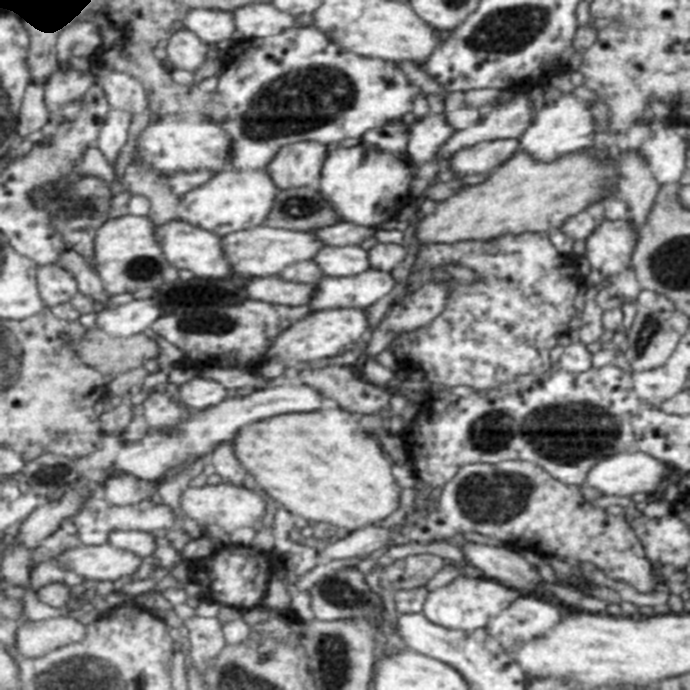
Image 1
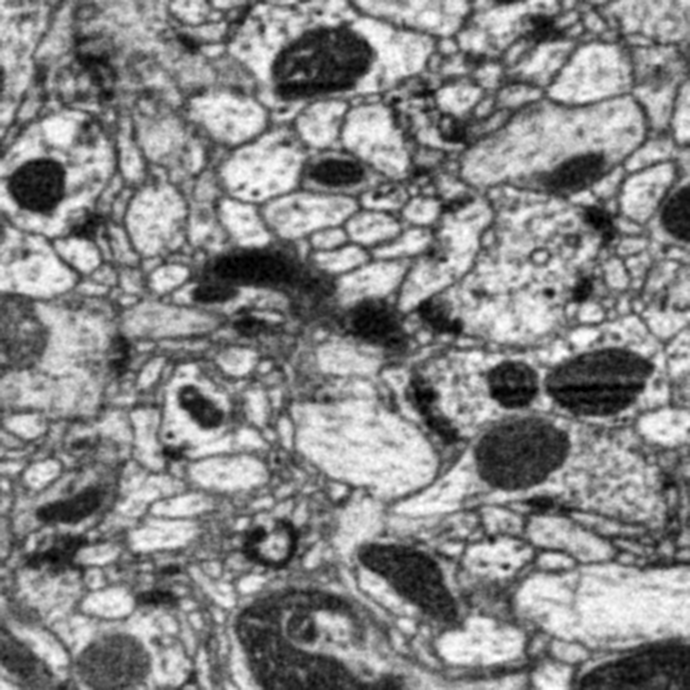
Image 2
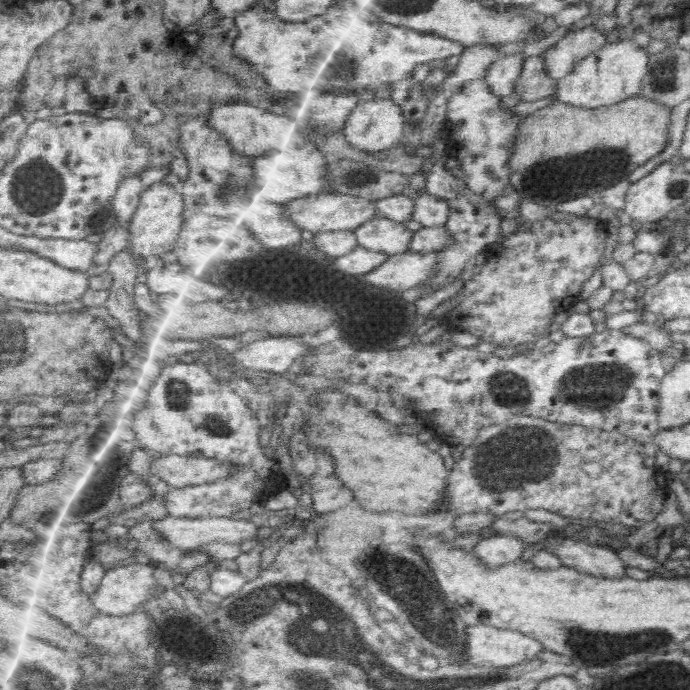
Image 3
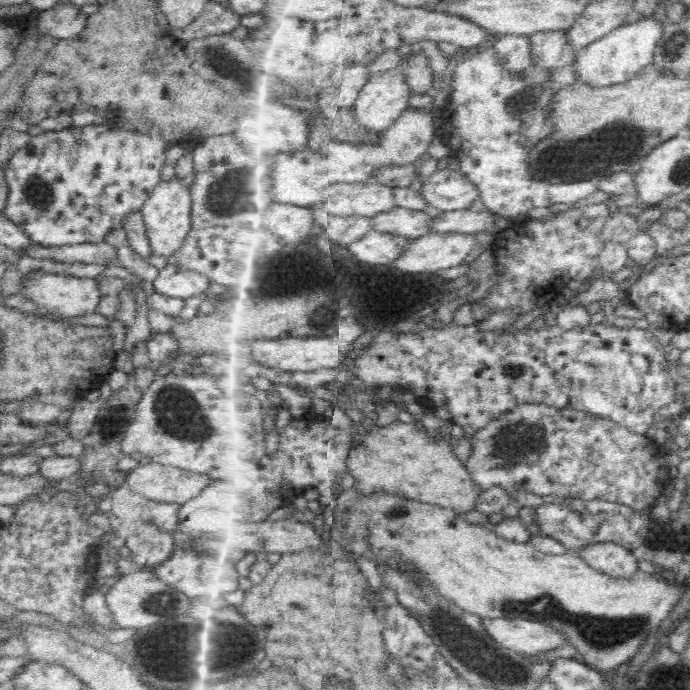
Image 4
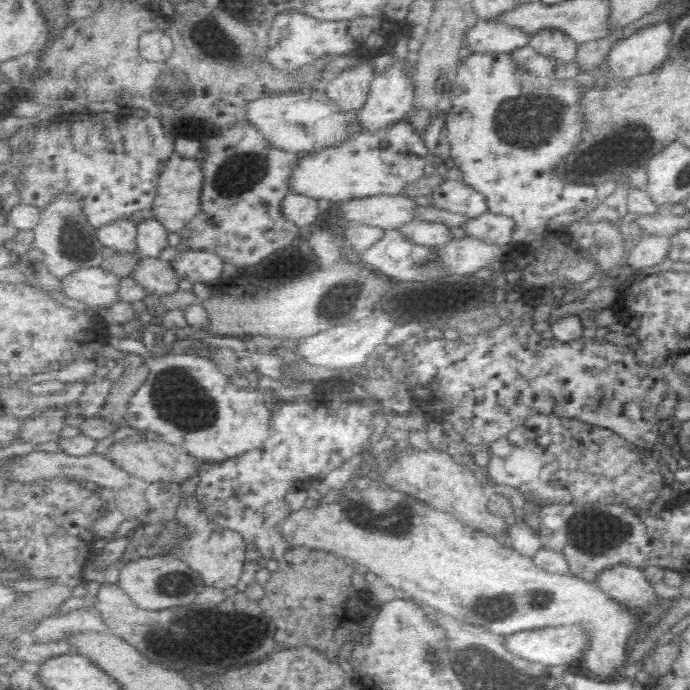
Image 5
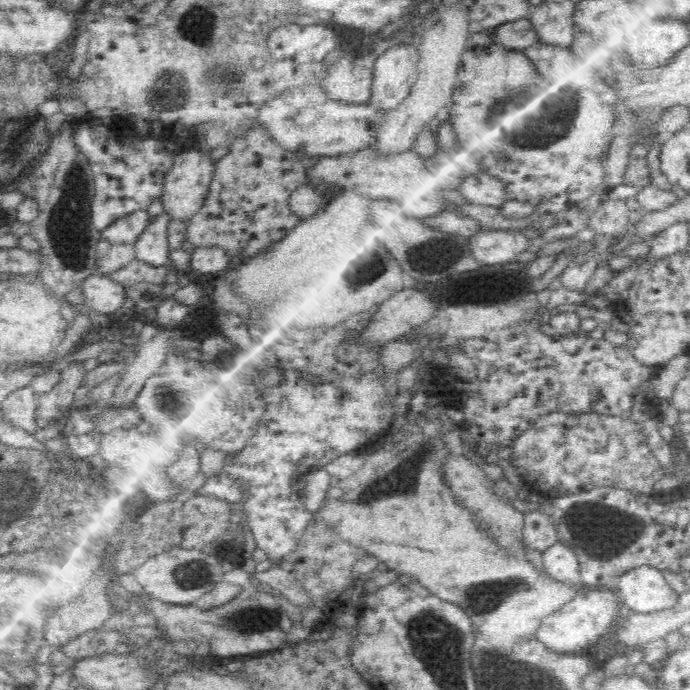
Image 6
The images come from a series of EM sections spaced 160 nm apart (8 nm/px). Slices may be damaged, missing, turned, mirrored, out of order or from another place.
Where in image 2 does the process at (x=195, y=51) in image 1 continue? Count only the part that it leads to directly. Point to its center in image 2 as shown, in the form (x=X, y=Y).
(x=191, y=6)

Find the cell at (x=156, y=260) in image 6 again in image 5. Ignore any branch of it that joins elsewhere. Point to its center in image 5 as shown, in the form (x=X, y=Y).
(x=152, y=236)

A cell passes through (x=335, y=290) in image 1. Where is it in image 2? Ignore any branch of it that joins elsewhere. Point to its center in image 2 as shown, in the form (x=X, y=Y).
(x=415, y=239)

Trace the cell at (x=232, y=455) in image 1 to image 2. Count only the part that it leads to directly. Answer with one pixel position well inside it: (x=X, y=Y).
(x=255, y=400)

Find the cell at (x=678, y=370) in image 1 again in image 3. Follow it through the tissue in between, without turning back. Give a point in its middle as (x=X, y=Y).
(x=681, y=392)

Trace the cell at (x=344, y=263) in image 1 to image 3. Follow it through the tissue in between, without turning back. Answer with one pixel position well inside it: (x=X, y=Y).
(x=385, y=235)

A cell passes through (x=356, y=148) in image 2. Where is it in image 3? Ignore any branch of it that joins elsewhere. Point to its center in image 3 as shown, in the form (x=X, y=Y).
(x=373, y=126)

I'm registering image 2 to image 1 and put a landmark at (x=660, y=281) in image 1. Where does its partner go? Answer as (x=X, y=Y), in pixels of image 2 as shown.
(x=677, y=235)

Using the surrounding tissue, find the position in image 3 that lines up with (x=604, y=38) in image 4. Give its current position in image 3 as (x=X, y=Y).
(x=605, y=48)

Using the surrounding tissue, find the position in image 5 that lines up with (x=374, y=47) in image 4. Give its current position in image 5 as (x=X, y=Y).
(x=373, y=61)

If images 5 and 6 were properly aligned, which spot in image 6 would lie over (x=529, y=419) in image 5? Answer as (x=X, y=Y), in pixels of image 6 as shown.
(x=533, y=415)

